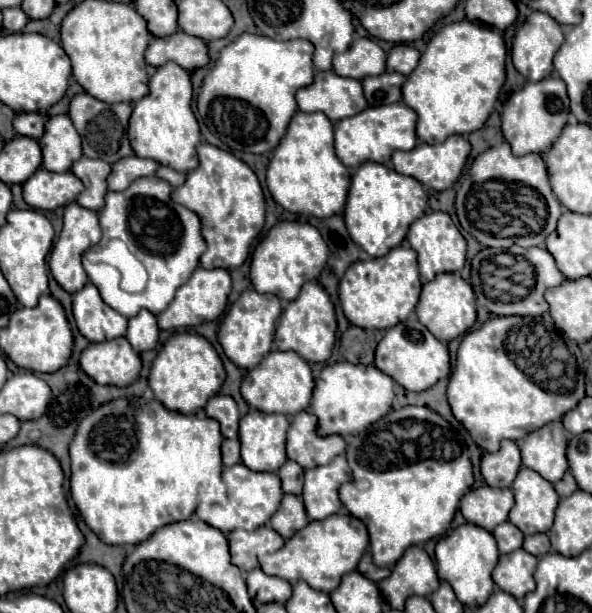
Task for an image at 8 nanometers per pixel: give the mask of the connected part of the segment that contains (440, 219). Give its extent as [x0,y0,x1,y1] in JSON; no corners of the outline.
[406,212,466,280]

